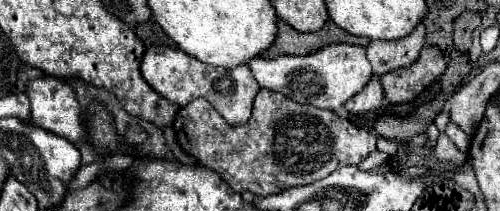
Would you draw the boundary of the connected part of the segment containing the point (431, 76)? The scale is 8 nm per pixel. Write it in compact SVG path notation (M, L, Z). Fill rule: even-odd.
M425 46L419 60L411 68L401 68L381 76L385 98L391 104L405 104L415 100L431 82L435 82L447 68L439 48Z

